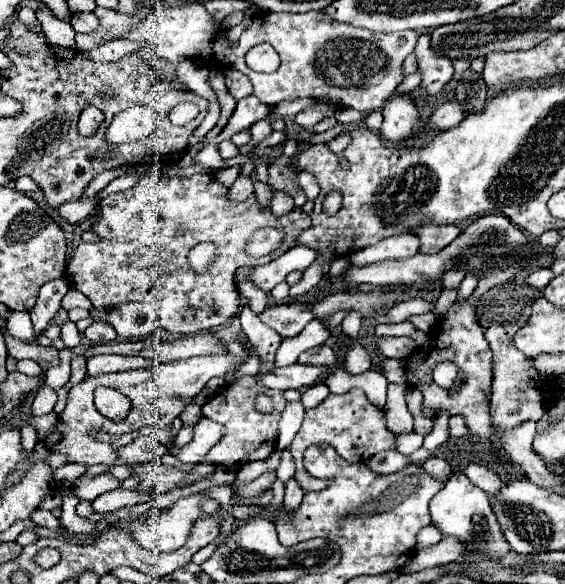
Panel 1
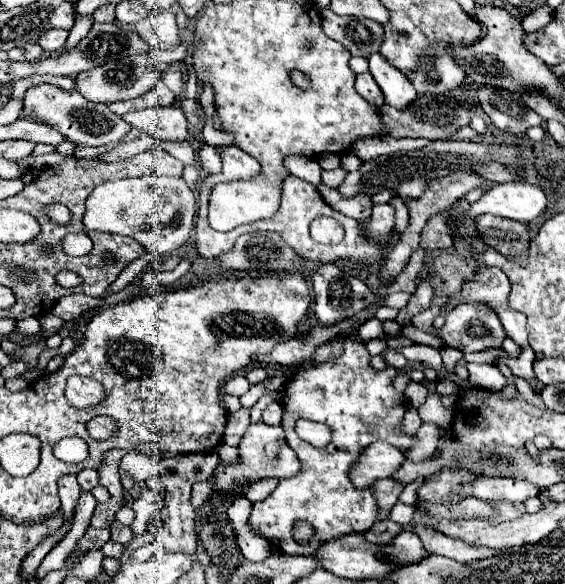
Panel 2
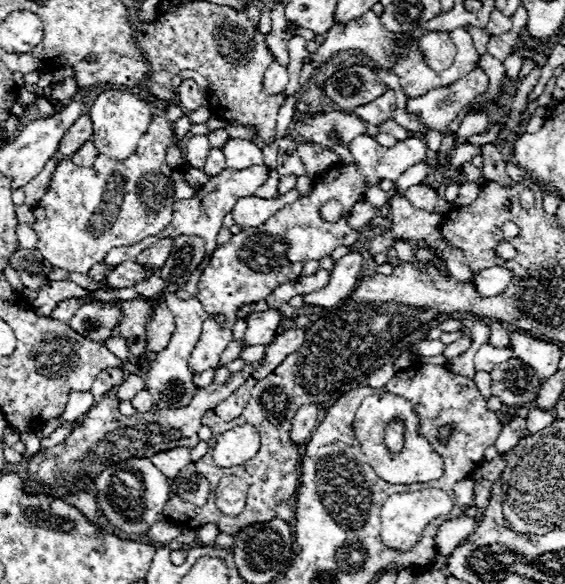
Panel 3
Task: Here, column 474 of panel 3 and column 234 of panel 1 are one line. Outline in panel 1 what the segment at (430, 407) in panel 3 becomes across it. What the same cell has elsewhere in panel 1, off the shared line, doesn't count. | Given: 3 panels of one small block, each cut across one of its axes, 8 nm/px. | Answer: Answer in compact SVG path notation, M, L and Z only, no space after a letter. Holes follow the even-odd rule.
M246 376L242 380L238 380L236 384L220 390L208 404L202 406L202 414L214 422L220 422L226 426L226 432L220 440L220 444L216 444L216 448L212 448L208 452L208 456L204 458L204 462L216 464L216 466L224 466L228 470L238 470L240 466L254 462L254 460L264 460L268 458L274 450L276 450L276 438L278 438L278 420L280 420L280 410L286 406L286 400L282 398L282 392L268 392L268 388L256 384L256 376ZM258 394L266 394L272 398L274 410L270 414L260 414L256 410L256 398Z

